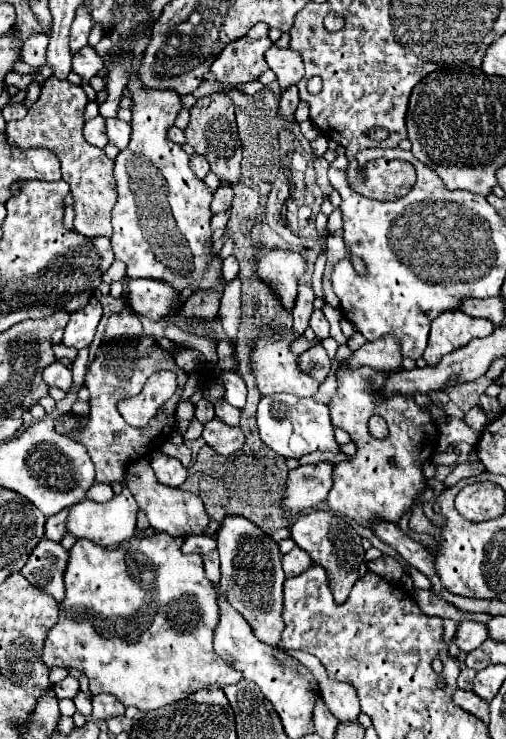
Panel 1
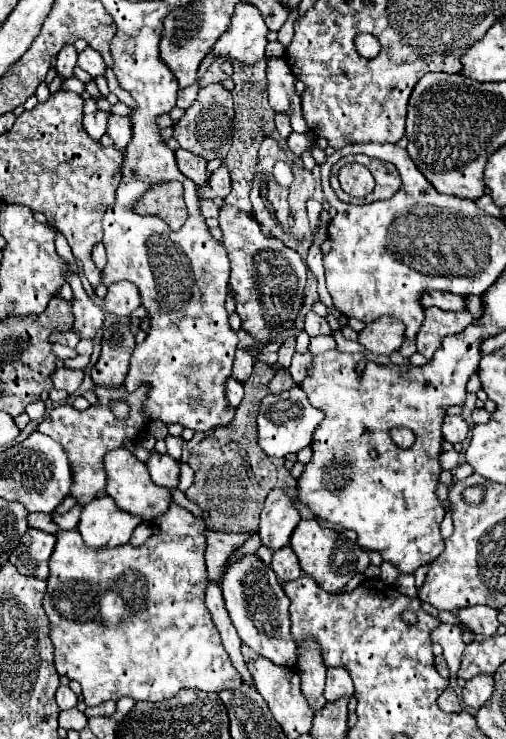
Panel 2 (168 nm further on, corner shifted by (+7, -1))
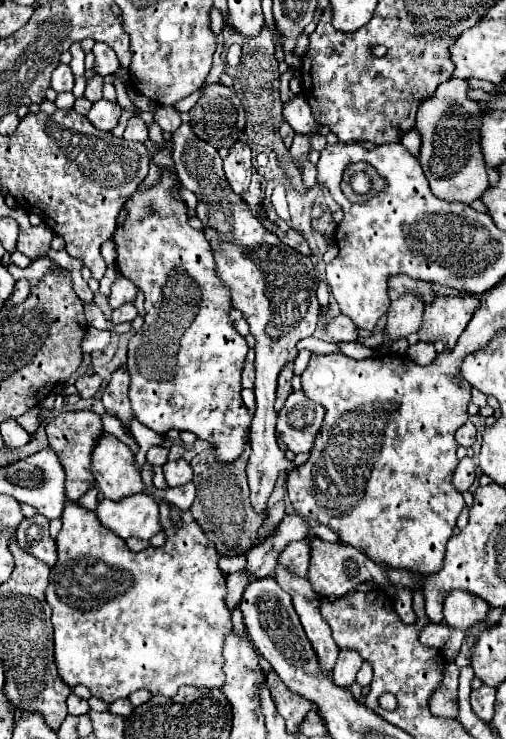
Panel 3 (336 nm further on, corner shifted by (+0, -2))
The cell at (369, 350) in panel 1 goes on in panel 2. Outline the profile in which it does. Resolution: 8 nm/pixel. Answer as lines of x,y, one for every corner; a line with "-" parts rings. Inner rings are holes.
382,316
358,334
358,342
376,356
390,356
404,342
404,324
392,316

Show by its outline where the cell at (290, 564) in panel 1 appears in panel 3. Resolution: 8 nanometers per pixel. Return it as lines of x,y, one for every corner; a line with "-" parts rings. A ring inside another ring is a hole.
307,539
289,543
283,553
279,555
279,563
283,563
291,573
305,577
307,575
307,567
309,567
309,555
311,555
311,547

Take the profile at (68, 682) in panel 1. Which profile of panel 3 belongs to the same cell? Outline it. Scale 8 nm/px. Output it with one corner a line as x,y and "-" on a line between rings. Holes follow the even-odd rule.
71,693
67,697
67,707
69,707
69,715
85,715
85,713
89,713
87,701
81,699
81,697
77,697
75,693

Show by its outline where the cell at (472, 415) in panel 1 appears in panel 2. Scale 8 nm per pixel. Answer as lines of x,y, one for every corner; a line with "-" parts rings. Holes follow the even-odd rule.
446,416
444,418
442,434
444,434
444,440
448,440
450,444
464,442
468,432
470,432
470,424
462,416

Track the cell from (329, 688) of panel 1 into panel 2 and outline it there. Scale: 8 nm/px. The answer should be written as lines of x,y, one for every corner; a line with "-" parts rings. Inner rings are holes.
330,668
326,676
324,698
332,702
336,698
352,698
352,696
354,696
354,686
350,674
344,668

